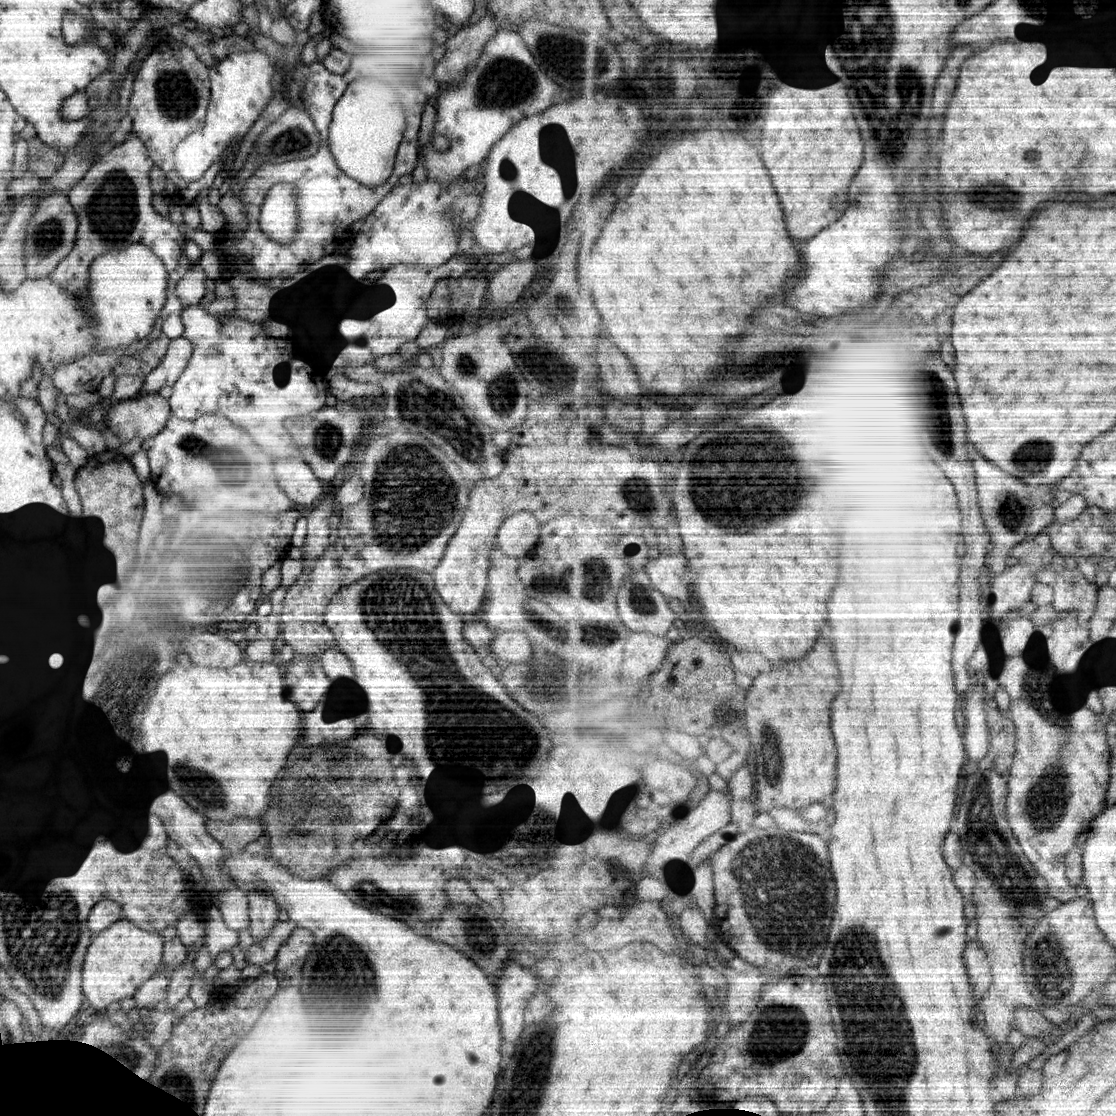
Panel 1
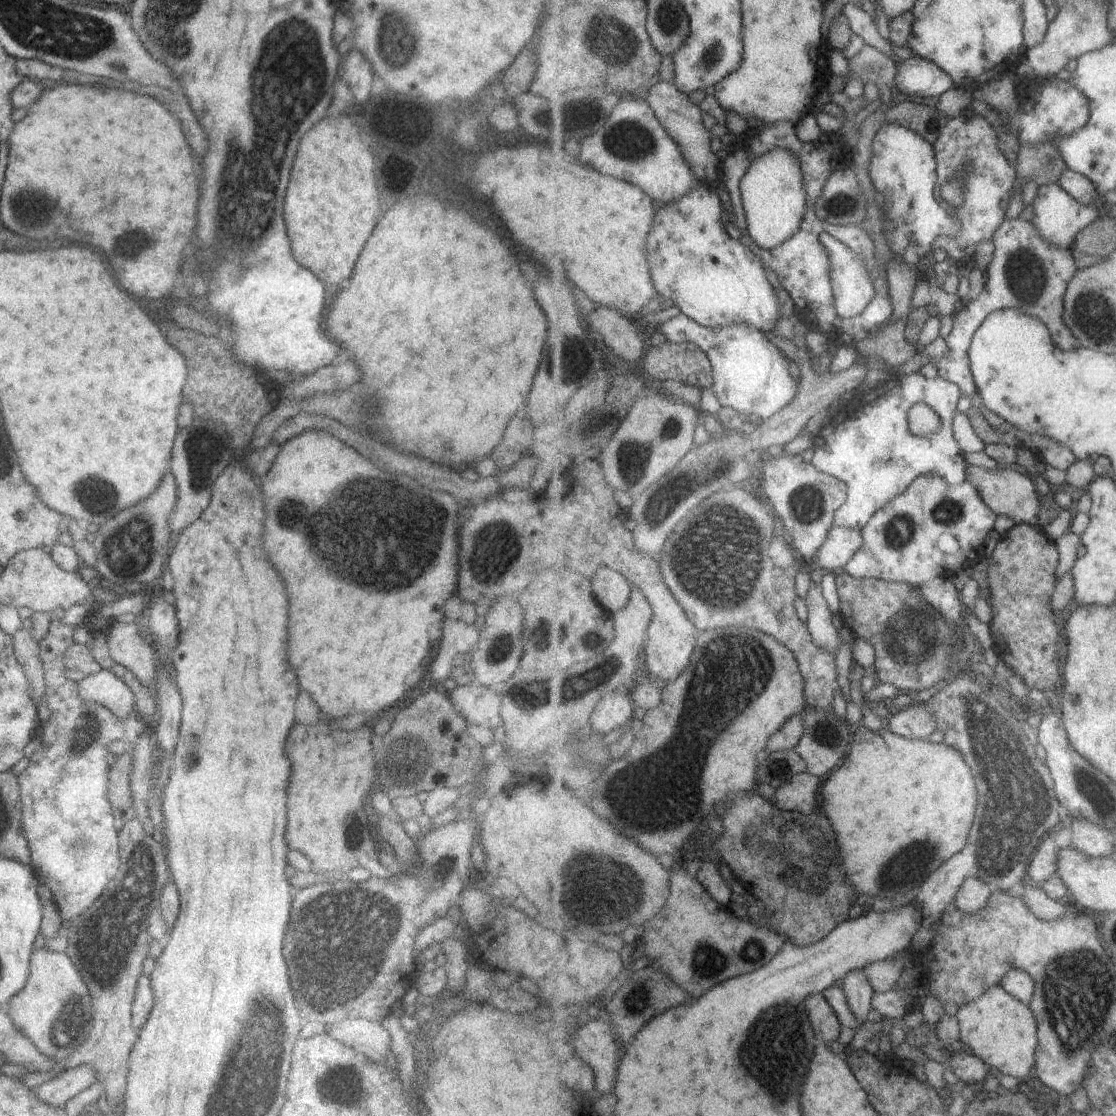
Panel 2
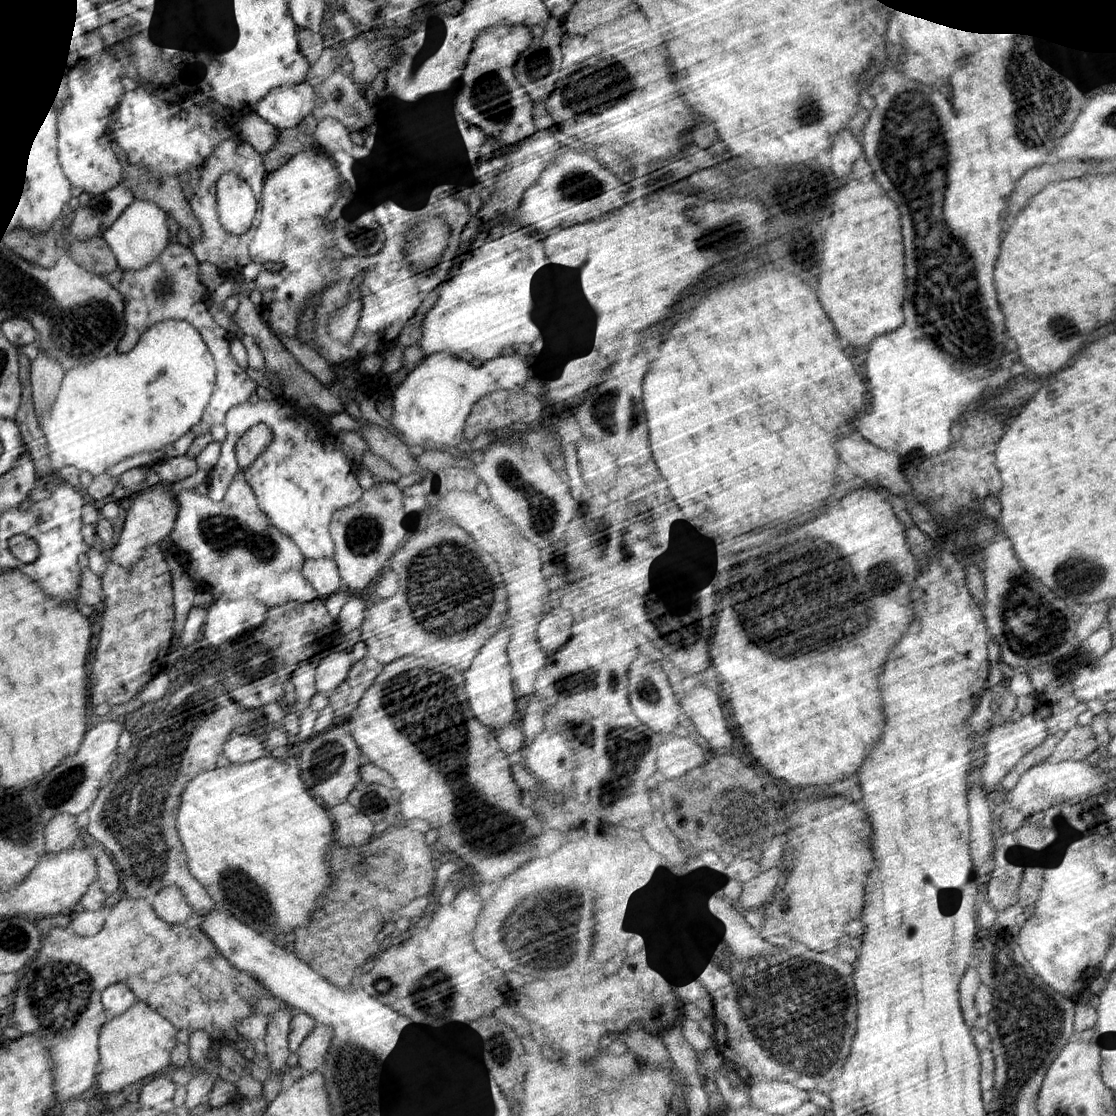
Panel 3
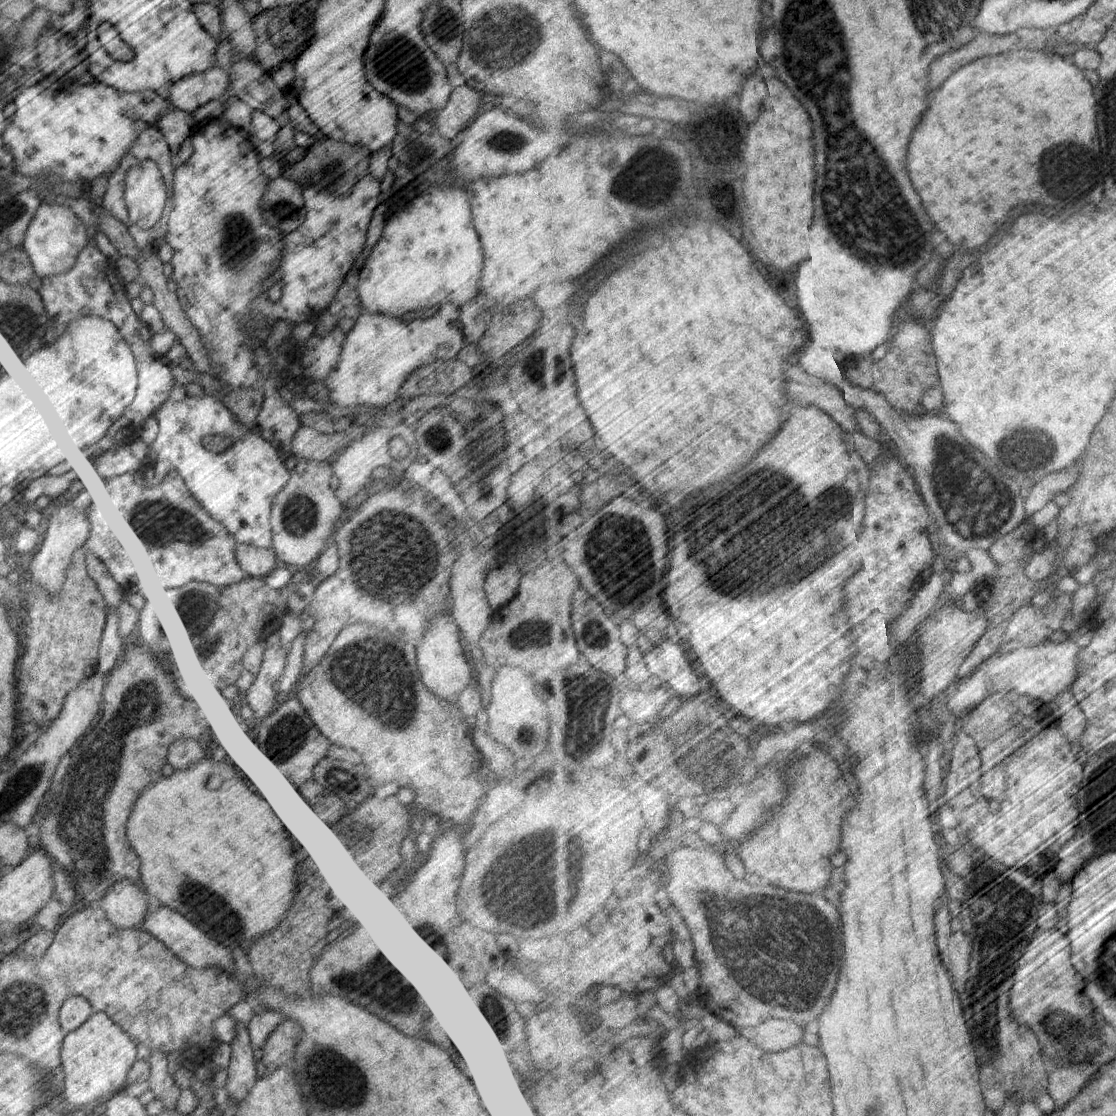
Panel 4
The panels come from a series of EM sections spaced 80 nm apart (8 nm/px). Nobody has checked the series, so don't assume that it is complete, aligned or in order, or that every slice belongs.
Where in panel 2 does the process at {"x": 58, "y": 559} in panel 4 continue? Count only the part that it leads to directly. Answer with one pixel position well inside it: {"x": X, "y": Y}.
{"x": 1008, "y": 493}

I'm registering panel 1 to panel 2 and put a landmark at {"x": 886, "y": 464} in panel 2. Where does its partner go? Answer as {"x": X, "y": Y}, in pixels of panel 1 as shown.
{"x": 251, "y": 397}

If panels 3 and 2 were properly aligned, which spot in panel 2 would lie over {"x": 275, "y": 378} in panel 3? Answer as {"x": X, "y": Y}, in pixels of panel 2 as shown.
{"x": 906, "y": 354}

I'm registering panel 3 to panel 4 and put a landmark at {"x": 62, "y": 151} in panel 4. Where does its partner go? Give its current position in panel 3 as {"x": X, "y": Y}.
{"x": 156, "y": 154}

